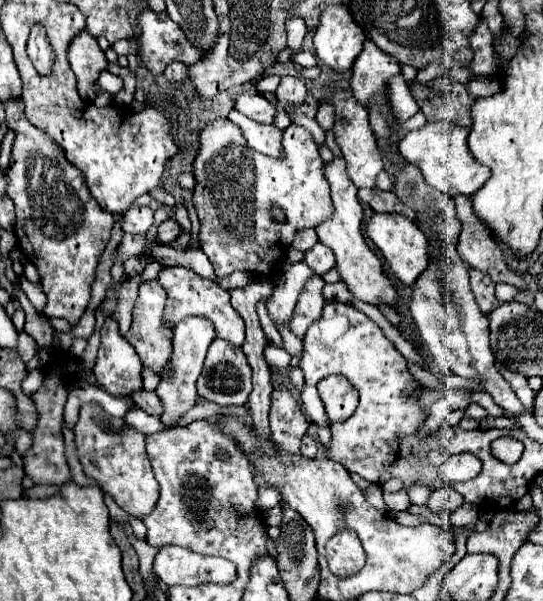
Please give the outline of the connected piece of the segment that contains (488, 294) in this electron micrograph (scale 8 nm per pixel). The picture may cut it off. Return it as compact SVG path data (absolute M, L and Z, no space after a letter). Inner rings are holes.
M470 270L470 286L472 286L472 292L476 296L476 302L480 306L480 310L484 314L488 314L496 302L496 296L494 296L494 282L488 278L488 274L480 272L480 270Z

